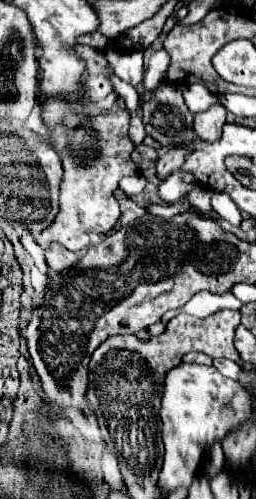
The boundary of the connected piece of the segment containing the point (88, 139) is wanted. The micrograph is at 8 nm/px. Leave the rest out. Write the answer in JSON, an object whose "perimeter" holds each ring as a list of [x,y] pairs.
{"perimeter":[[[116,98],[116,110],[102,110],[96,116],[86,116],[84,122],[70,134],[68,146],[62,152],[64,178],[60,184],[60,210],[54,222],[38,234],[38,244],[46,248],[50,242],[60,242],[68,250],[82,250],[90,244],[90,234],[104,230],[108,234],[122,212],[116,200],[116,190],[124,176],[138,174],[132,162],[134,144],[128,138],[128,112],[124,98]]]}

